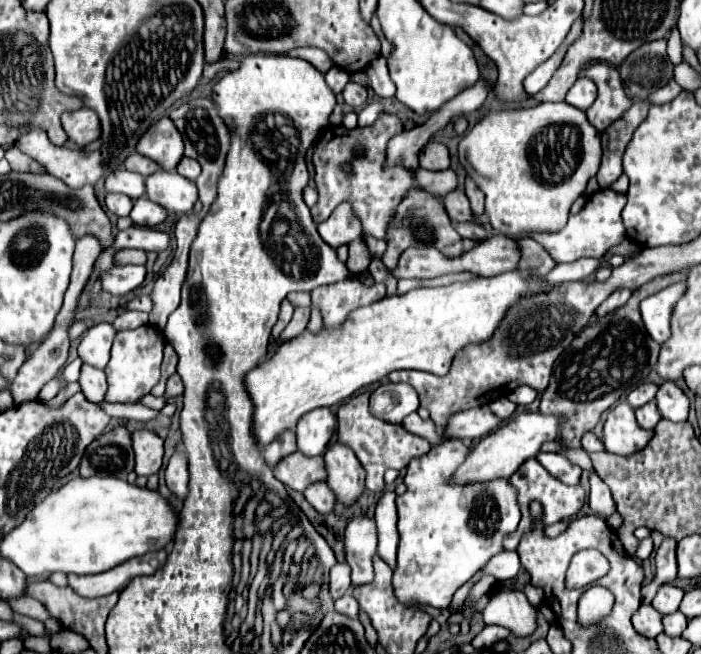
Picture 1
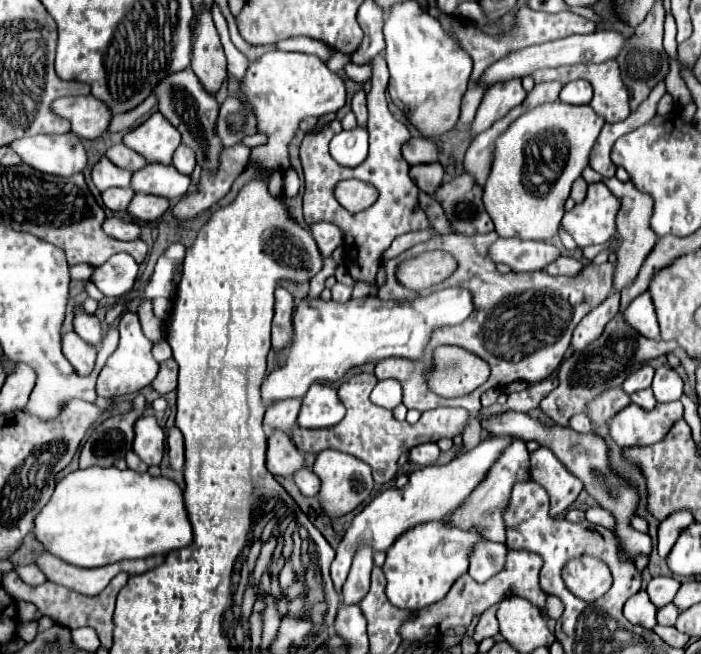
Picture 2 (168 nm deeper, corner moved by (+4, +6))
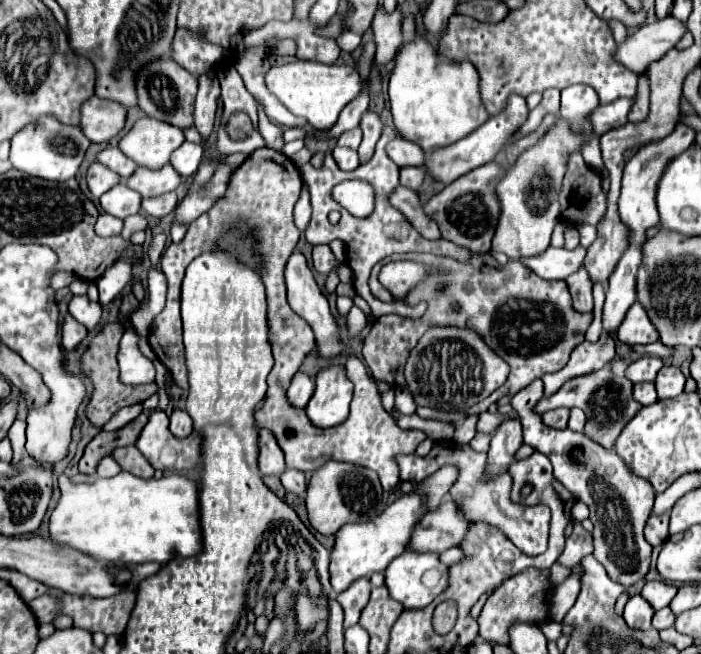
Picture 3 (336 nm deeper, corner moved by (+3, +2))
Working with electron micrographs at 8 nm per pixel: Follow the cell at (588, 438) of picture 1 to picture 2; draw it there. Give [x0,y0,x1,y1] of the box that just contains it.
[569,413,591,433]

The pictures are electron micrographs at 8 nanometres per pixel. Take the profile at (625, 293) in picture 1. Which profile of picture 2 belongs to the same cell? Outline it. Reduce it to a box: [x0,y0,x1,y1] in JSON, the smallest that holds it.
[571,293,619,351]

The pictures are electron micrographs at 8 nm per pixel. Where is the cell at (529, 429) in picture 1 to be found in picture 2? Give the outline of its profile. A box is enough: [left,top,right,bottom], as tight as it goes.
[331,435,513,591]

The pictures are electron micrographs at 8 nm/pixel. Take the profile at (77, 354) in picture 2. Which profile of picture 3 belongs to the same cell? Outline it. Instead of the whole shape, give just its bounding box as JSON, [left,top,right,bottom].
[62,313,86,349]

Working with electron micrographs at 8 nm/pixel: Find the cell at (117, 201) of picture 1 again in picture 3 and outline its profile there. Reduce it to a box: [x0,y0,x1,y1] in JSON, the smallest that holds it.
[100,183,142,219]

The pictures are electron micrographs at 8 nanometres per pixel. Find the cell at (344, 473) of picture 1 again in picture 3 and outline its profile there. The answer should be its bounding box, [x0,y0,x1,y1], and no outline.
[306,461,384,535]

